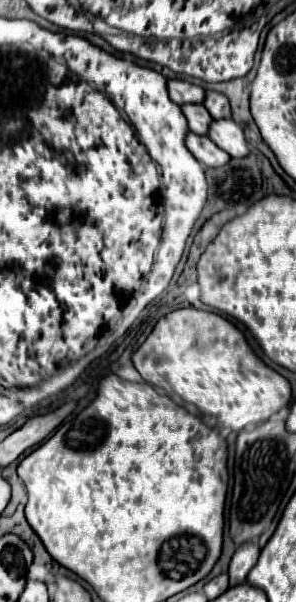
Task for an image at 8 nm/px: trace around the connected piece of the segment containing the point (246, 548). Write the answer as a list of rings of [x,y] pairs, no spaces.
[[[242,544],[236,548],[232,560],[230,560],[230,568],[228,568],[228,576],[230,576],[230,586],[238,586],[246,580],[248,572],[252,570],[252,566],[256,564],[260,556],[260,548],[256,544]]]

